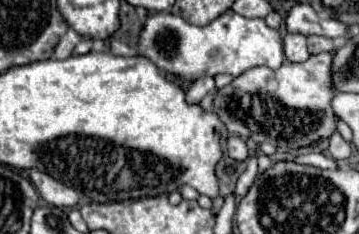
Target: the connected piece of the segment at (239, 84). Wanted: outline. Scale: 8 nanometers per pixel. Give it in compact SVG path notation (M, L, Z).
M329 53L311 55L303 63L285 63L279 69L255 67L233 79L231 85L219 89L219 95L213 101L213 111L221 117L227 131L243 137L243 141L271 143L281 149L301 149L323 139L329 139L337 131L337 115L331 109L331 99L335 97L335 87L331 81L331 63Z

